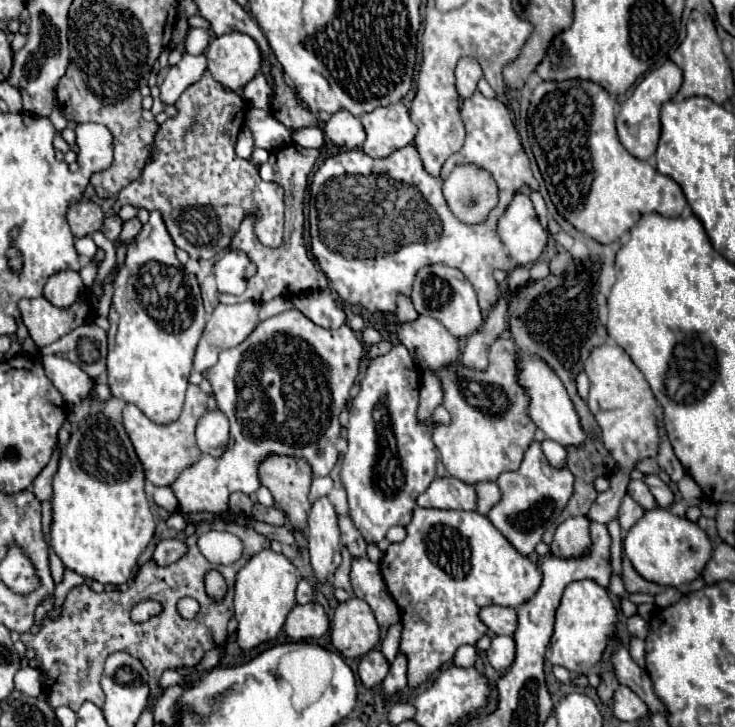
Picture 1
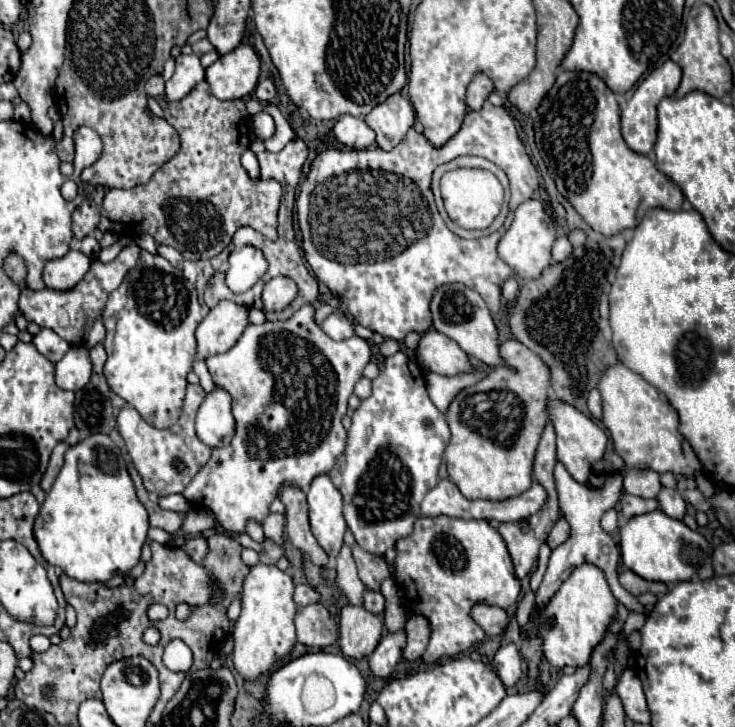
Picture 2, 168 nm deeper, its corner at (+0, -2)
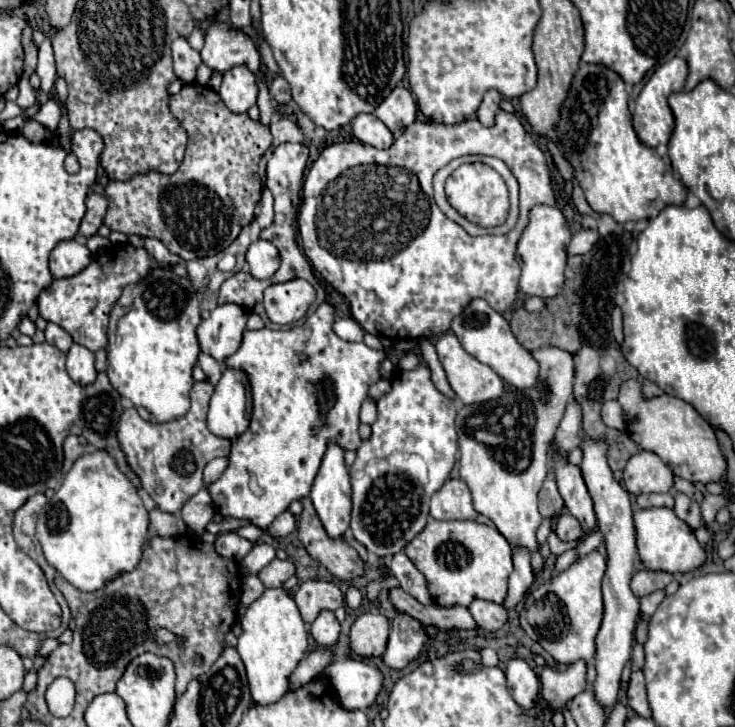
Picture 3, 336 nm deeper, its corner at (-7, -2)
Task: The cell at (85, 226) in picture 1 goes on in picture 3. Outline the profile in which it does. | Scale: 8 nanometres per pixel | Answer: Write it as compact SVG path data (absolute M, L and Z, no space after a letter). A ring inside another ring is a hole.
M88 194L86 198L86 216L82 218L82 224L80 224L80 234L90 238L98 232L98 228L102 226L102 220L106 216L106 208L108 208L108 200L104 194Z

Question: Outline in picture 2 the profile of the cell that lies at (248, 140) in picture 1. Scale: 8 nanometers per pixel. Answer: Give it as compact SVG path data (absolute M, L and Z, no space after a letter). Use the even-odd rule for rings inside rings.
M247 148L247 150L243 152L241 162L243 162L243 168L249 172L249 176L251 176L251 178L257 178L257 176L259 176L259 164L257 164L257 156L255 156L255 152L253 152L251 148Z

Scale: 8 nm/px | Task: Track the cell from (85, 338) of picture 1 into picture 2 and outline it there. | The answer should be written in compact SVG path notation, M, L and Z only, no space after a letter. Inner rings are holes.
M43 328L37 336L33 336L33 346L49 360L49 362L57 362L65 356L65 352L69 350L69 342L65 342L61 336L57 336L53 330Z

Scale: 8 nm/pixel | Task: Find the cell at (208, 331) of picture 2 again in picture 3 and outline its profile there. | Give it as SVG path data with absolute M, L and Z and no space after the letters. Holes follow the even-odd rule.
M222 304L198 326L200 350L216 358L220 364L232 356L242 342L246 330L246 314L240 306Z

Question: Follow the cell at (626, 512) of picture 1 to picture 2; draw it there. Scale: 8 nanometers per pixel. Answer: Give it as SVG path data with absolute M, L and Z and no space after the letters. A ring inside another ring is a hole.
M623 494L623 498L621 498L621 514L627 520L633 516L639 516L639 514L653 512L655 508L657 508L657 500L645 500L645 498L637 498L631 494Z

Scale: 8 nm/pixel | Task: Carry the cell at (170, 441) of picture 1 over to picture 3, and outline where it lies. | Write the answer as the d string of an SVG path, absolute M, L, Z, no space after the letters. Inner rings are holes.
M196 382L190 390L190 410L172 422L146 422L140 418L136 408L124 410L118 422L118 442L122 452L126 454L126 462L132 472L140 478L142 490L156 502L162 512L176 514L180 508L200 490L204 488L202 470L204 466L218 458L230 454L230 440L214 436L206 428L206 412L210 398L214 394L214 386L204 382Z

